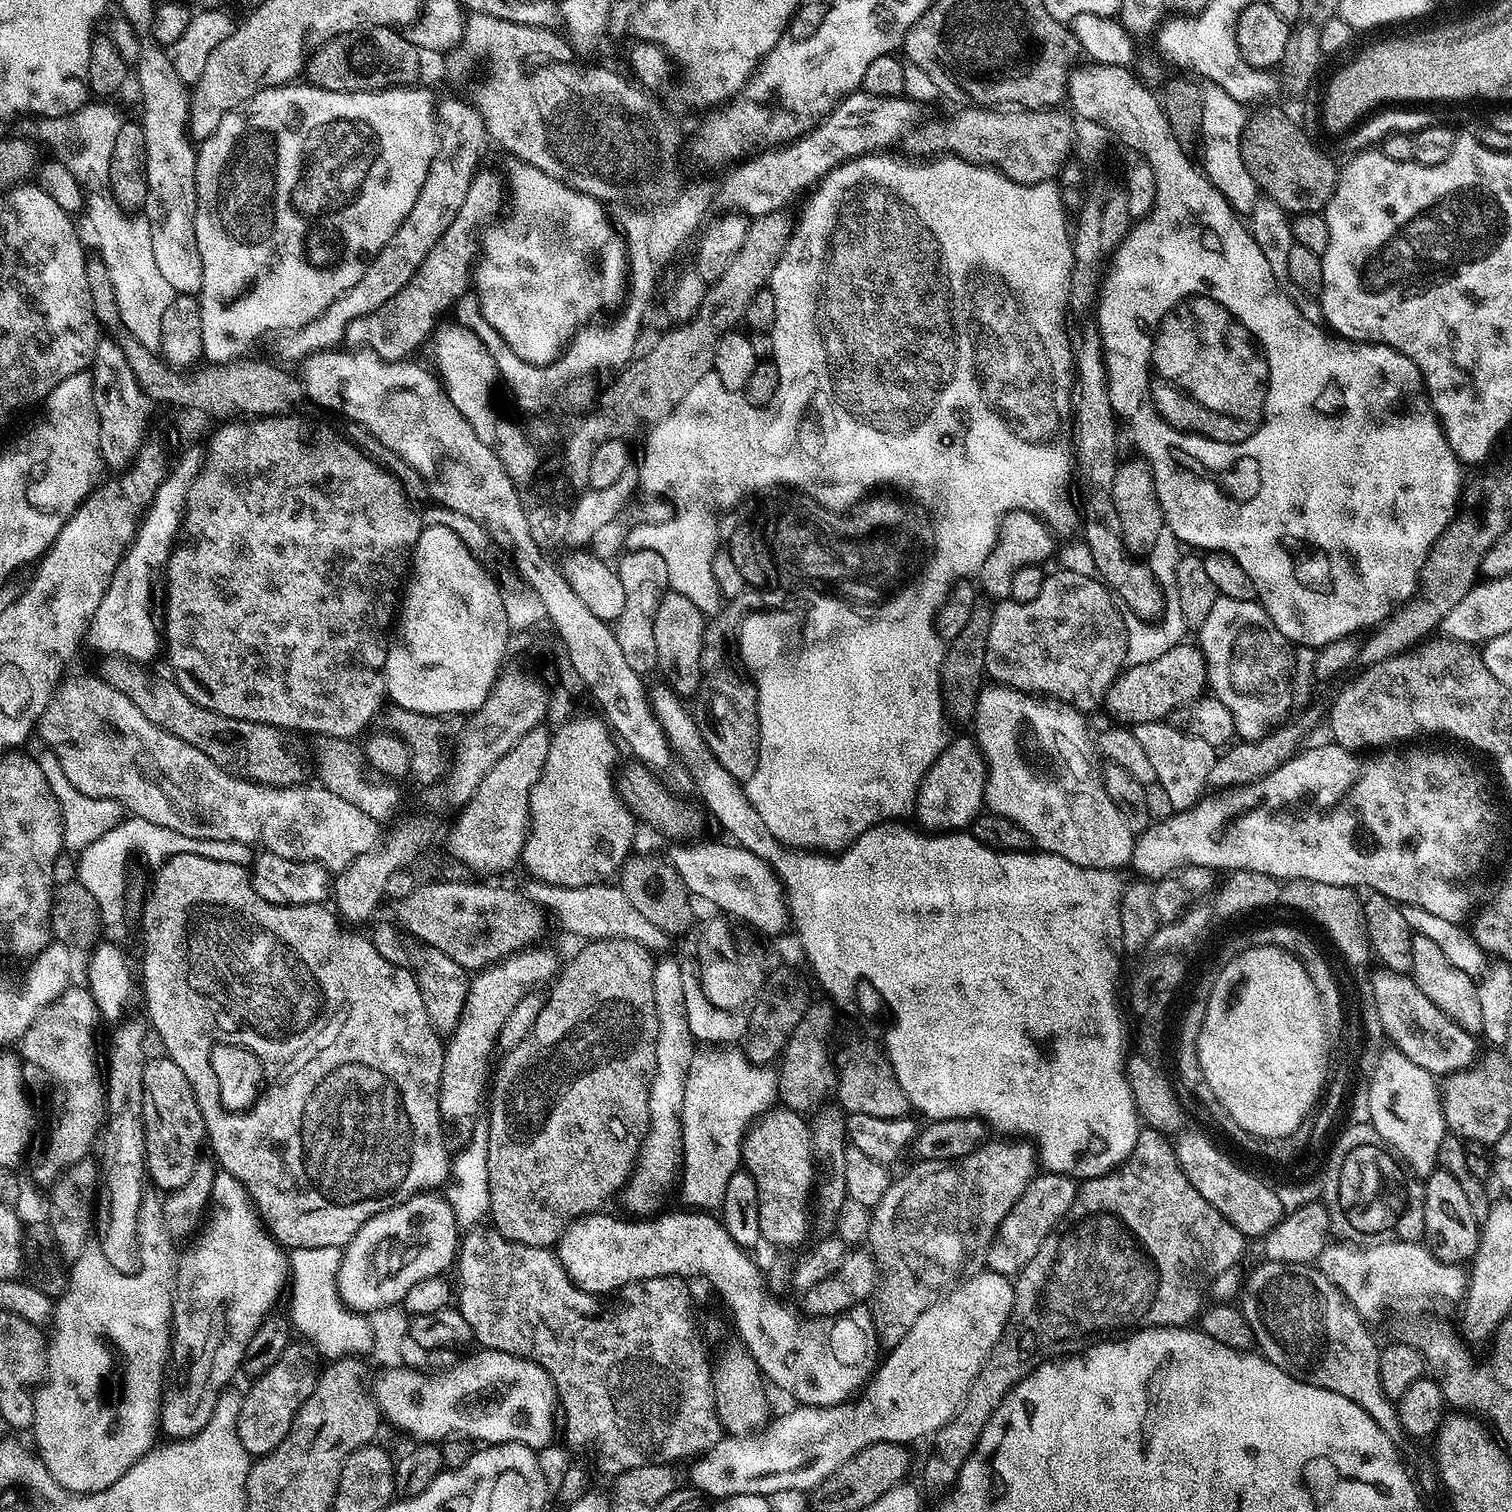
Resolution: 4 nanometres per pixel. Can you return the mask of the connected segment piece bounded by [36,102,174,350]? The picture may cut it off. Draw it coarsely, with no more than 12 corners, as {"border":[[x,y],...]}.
{"border":[[112,102],[36,132],[86,193],[123,331],[156,350],[173,290],[110,184]]}

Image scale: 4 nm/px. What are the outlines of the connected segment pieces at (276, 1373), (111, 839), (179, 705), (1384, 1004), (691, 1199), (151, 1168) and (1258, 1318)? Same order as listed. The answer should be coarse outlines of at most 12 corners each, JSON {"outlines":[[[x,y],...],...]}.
{"outlines":[[[289,1342],[238,1414],[248,1455],[270,1454],[314,1394],[322,1357]],[[129,815],[78,853],[105,929],[124,924],[128,863],[198,854],[248,866],[242,842],[186,838]],[[108,658],[102,678],[239,780],[305,783],[293,737],[226,718],[175,679]],[[1373,971],[1384,1033],[1437,1078],[1477,1063],[1476,1040],[1411,975]],[[740,1050],[693,1055],[680,1192],[719,1209],[745,1136],[778,1100]],[[167,1056],[144,1066],[144,1163],[157,1189],[190,1182],[204,1122]],[[1261,1263],[1238,1301],[1259,1355],[1406,1440],[1381,1345],[1319,1267]]]}

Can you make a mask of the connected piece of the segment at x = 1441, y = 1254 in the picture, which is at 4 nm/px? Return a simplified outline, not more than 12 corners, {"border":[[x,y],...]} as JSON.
{"border":[[1454,1174],[1423,1181],[1423,1243],[1441,1265],[1471,1261],[1481,1225]]}

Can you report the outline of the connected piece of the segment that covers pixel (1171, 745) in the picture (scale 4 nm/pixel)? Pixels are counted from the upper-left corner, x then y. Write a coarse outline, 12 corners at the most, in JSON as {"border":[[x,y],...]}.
{"border":[[1172,722],[1137,724],[1170,806],[1184,812],[1209,787],[1218,752]]}

